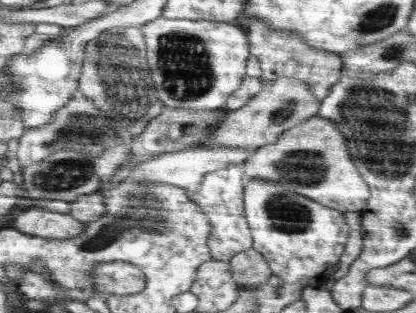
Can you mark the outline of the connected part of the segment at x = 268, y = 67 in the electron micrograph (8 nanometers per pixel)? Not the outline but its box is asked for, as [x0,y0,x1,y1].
[245,20,343,101]

